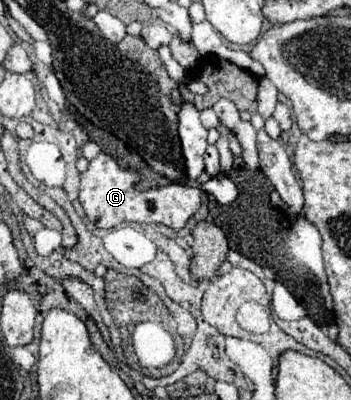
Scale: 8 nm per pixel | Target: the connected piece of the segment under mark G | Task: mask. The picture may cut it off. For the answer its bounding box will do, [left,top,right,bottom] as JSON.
[80,153,202,231]

